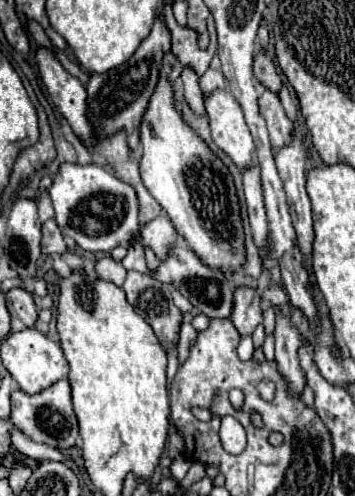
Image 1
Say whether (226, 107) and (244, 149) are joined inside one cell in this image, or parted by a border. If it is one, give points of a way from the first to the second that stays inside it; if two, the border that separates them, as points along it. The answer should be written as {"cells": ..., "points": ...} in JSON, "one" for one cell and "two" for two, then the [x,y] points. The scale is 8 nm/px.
{"cells":"one","points":[[230,130]]}

